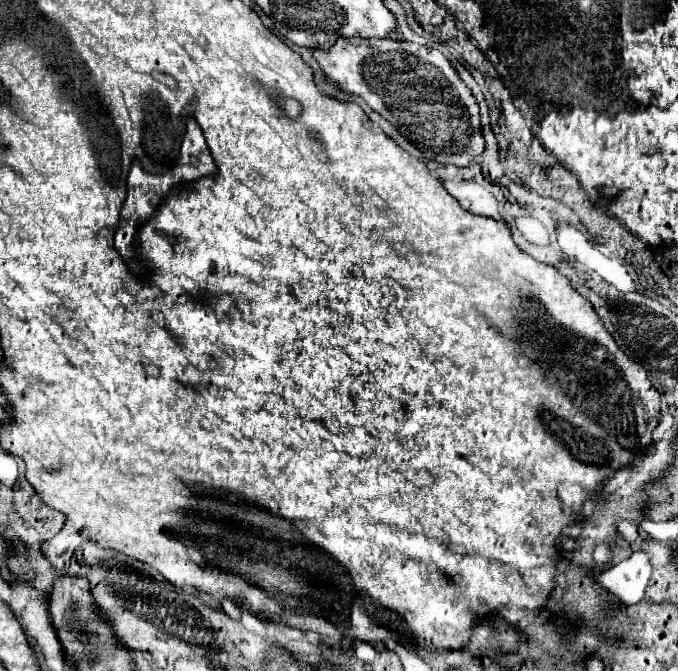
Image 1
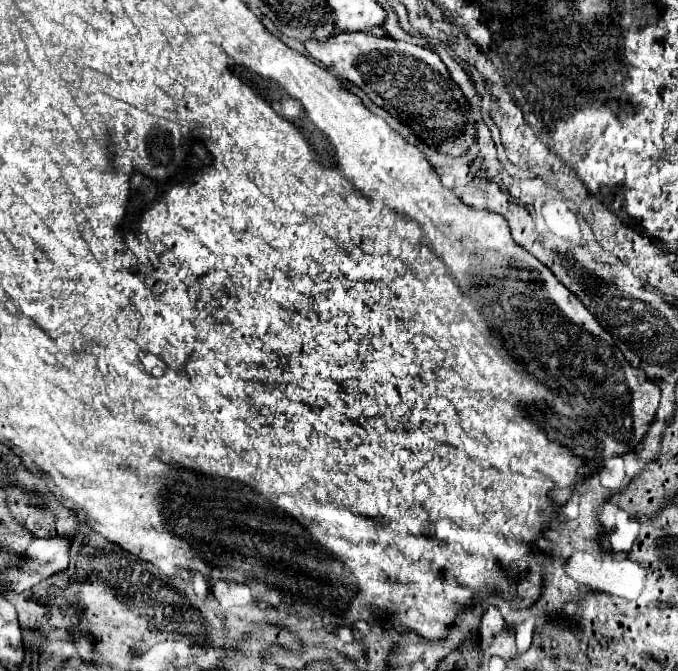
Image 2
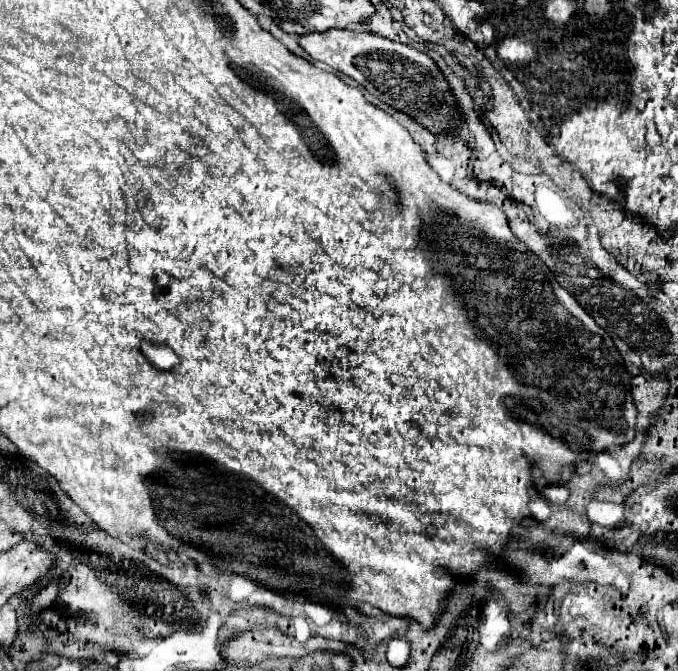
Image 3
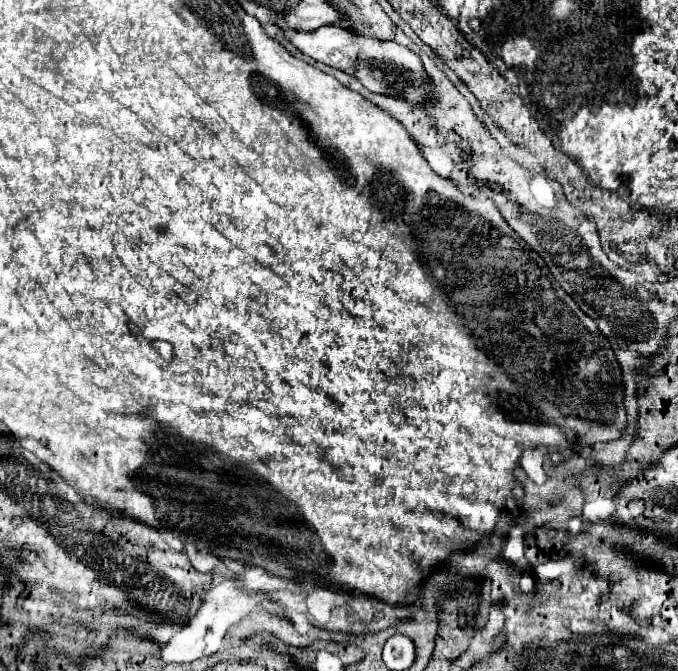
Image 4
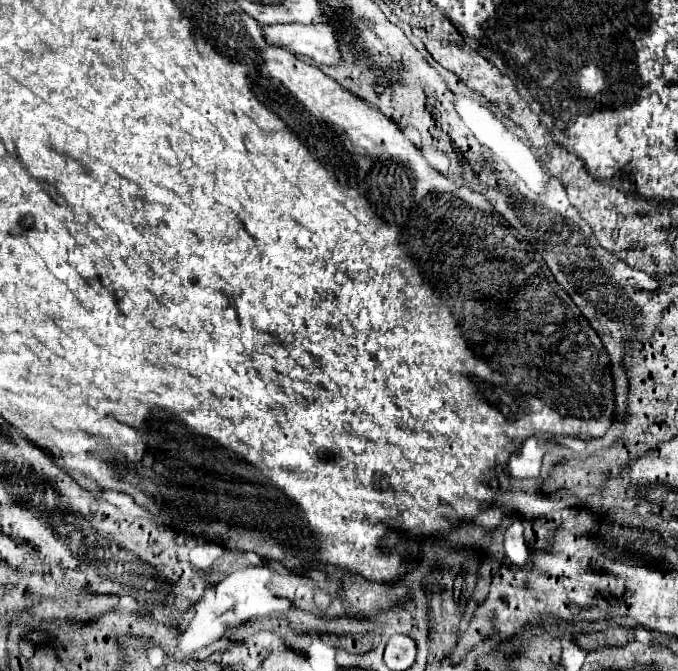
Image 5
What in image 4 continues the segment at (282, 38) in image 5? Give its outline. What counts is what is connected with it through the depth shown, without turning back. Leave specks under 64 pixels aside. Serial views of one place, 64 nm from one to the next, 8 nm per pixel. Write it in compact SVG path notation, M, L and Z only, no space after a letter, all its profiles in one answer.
M324 26L324 28L318 28L316 32L284 30L284 34L300 52L310 56L312 60L318 60L350 76L356 76L362 82L362 86L368 88L370 92L376 92L382 96L396 96L410 104L418 104L428 98L428 92L430 92L428 72L420 56L410 48L404 48L396 42L362 38L340 26Z

